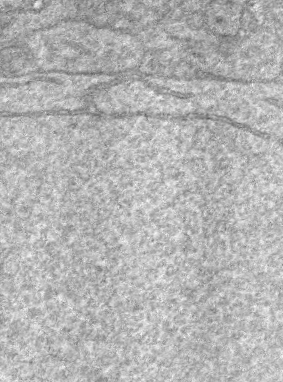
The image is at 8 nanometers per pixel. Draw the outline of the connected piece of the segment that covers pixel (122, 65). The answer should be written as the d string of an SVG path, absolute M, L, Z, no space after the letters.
M84 19L61 22L38 30L24 38L31 51L38 72L65 72L69 74L115 74L138 69L147 50L135 33L96 27Z

